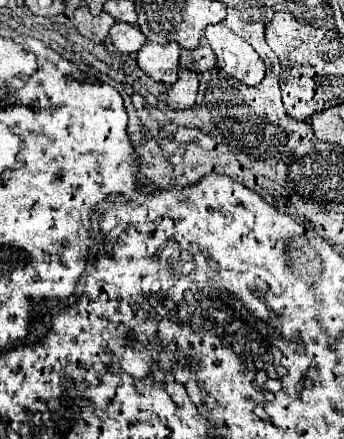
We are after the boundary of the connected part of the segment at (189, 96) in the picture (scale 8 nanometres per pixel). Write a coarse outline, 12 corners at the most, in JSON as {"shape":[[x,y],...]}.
{"shape":[[180,70],[168,88],[168,106],[186,110],[196,102],[198,76]]}

